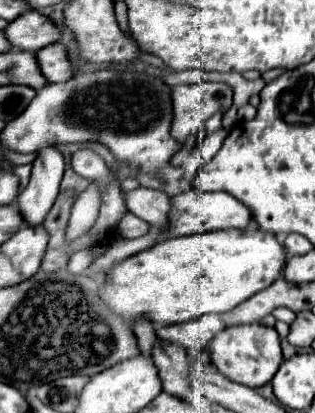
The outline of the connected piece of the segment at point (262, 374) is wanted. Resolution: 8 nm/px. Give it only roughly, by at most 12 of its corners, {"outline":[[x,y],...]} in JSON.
{"outline":[[242,324],[210,342],[212,364],[248,388],[280,362],[274,328]]}

